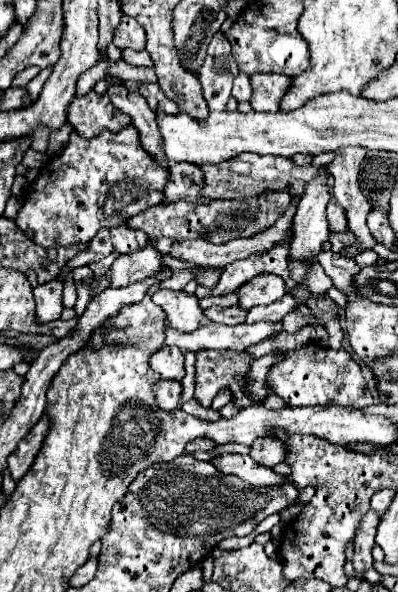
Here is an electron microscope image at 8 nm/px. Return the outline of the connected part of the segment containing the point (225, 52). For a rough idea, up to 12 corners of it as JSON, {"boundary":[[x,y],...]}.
{"boundary":[[218,32],[198,70],[210,110],[226,110],[240,70]]}

